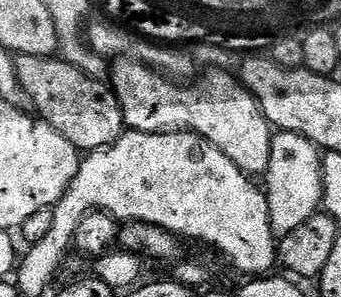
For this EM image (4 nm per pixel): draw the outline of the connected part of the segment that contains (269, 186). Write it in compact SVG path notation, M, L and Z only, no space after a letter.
M278 132L271 143L271 159L267 171L263 175L263 192L267 199L269 218L274 234L278 238L287 236L295 227L307 223L311 215L321 209L321 159L322 154L316 145L294 133Z

